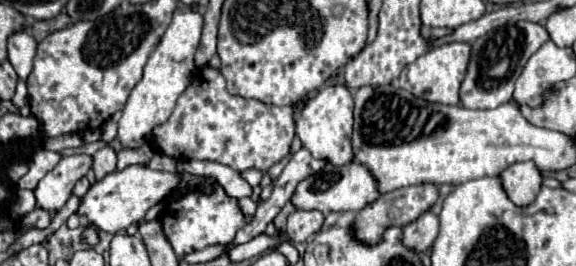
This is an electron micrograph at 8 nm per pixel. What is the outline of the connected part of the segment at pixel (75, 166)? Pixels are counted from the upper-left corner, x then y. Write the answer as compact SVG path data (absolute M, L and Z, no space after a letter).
M74 154L68 158L62 158L54 170L50 170L34 190L38 208L46 210L60 210L66 200L72 196L74 184L86 176L86 172L92 168L92 156L88 154Z

